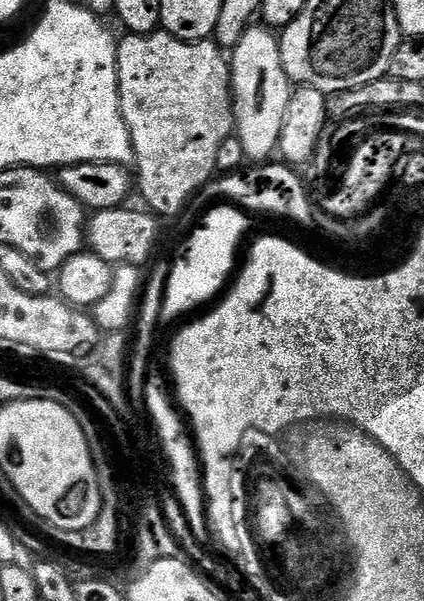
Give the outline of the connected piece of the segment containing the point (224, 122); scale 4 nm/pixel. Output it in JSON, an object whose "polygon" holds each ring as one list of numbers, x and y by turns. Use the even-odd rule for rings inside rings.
{"polygon":[[156,30,151,35,131,35,127,34,126,39,119,38,118,44,118,96,120,97,120,109,124,121,128,125,130,140,134,146,134,163,136,164,136,191,142,194,142,199,147,208,155,216,178,215,193,200,194,196,215,178,216,175,216,152,224,141,235,134,234,126,234,100,228,97,228,76,230,73,230,64,228,55,223,48,219,47,217,42,207,41,205,43,189,43,180,41,172,37,164,30]]}

